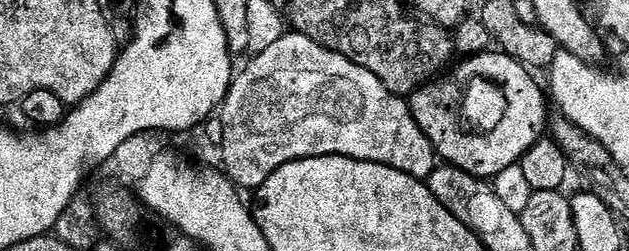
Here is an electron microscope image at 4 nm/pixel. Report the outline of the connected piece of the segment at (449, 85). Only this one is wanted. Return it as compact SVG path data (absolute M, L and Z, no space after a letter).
M472 53L452 78L440 77L409 98L411 115L419 121L436 155L475 180L495 178L514 162L522 163L549 126L548 99L544 87L535 83L536 75L510 54L489 53Z

